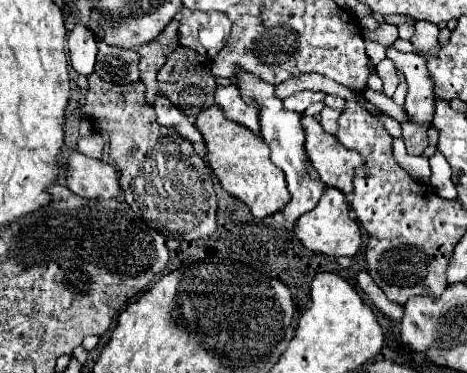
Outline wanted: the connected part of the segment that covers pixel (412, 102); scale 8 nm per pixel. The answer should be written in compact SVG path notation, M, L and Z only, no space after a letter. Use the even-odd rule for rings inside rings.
M388 47L386 57L390 57L396 69L406 77L408 93L406 93L406 113L416 123L432 123L434 107L436 107L436 93L432 75L426 67L426 59L416 53L402 53L394 47Z

